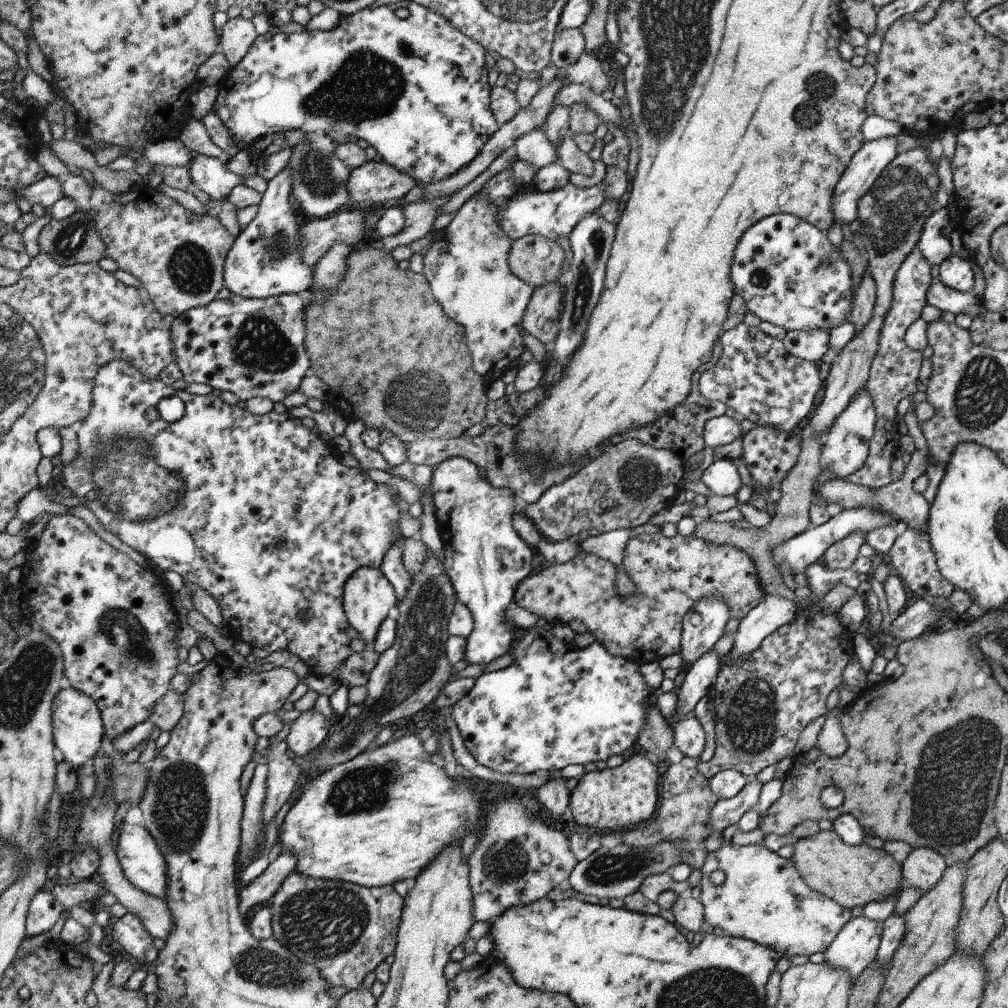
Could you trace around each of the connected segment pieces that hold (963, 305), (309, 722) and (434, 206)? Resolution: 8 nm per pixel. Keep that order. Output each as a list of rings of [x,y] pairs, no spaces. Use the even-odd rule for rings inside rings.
[[[942,282],[930,283],[926,292],[928,305],[934,306],[941,311],[950,311],[957,315],[959,312],[966,312],[973,317],[980,316],[984,311],[982,303],[976,303],[976,296],[972,292],[962,292],[947,287]]]
[[[304,712],[290,728],[287,747],[298,757],[309,755],[326,741],[329,725],[322,715]]]
[[[418,201],[406,203],[403,207],[405,223],[402,232],[395,235],[385,236],[379,244],[390,252],[400,245],[409,245],[428,233],[433,232],[434,220],[442,210],[442,205],[430,201]]]

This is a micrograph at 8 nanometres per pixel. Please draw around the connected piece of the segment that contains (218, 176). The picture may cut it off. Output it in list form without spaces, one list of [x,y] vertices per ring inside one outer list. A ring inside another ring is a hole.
[[[192,151],[189,171],[192,182],[197,188],[206,192],[212,201],[223,202],[236,185],[242,185],[245,177],[226,168],[224,159],[209,157]]]

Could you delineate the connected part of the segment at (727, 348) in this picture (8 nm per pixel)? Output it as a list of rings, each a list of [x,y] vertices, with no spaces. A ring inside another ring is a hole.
[[[744,321],[722,332],[719,340],[723,350],[721,357],[714,368],[700,375],[702,396],[722,402],[754,426],[792,434],[810,414],[816,393],[822,388],[819,364],[790,354],[783,340],[764,334],[758,327],[746,326]]]

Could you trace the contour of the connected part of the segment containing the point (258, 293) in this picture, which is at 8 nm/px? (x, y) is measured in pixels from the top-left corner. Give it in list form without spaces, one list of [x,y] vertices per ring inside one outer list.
[[[287,165],[279,174],[267,182],[258,212],[252,222],[241,228],[237,242],[233,244],[225,262],[225,285],[231,293],[246,299],[265,299],[284,293],[300,293],[311,288],[313,267],[303,263],[299,225],[294,216],[295,204],[291,200],[292,169]]]

